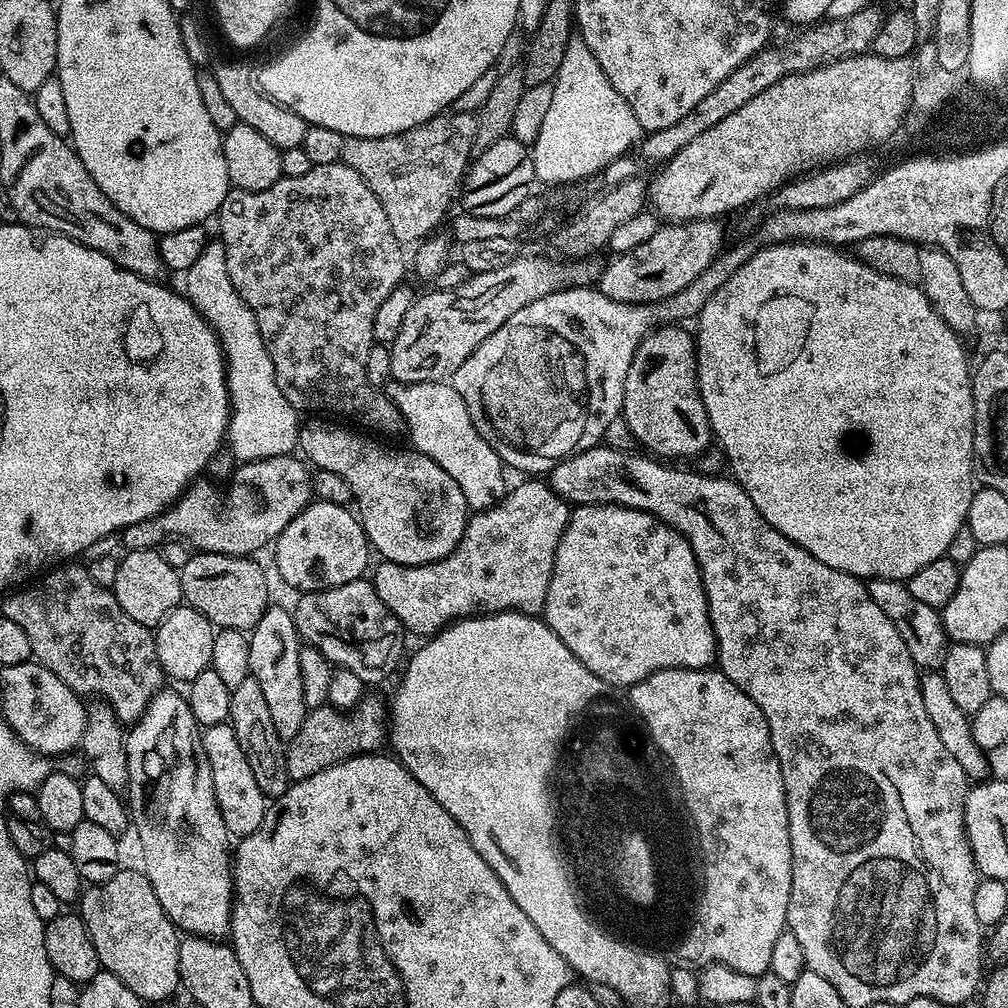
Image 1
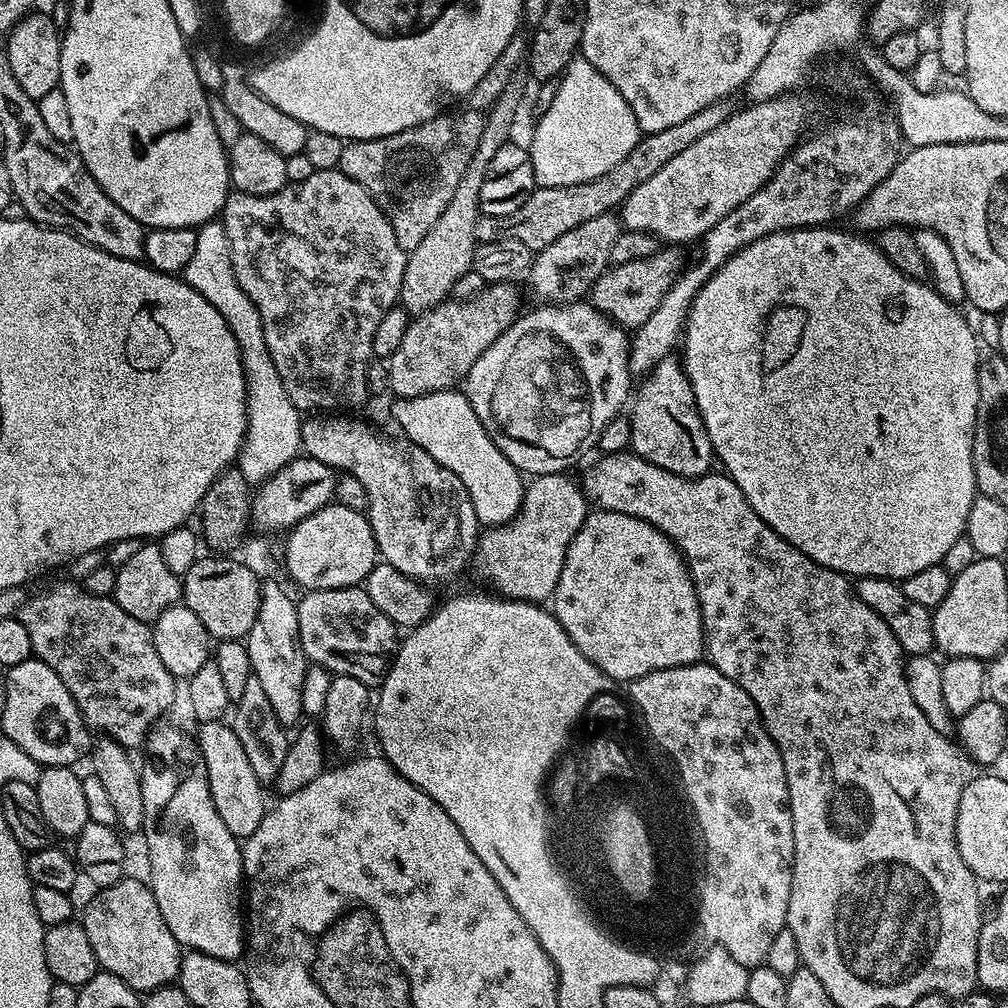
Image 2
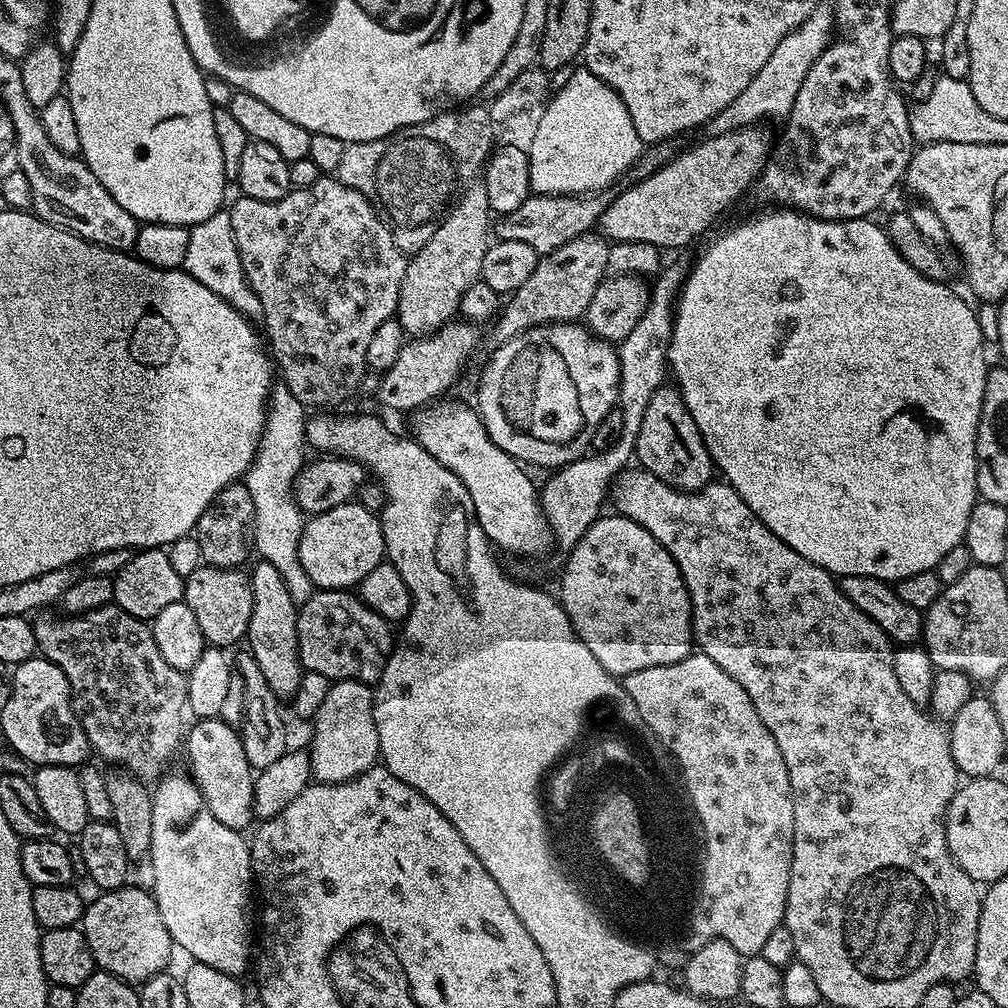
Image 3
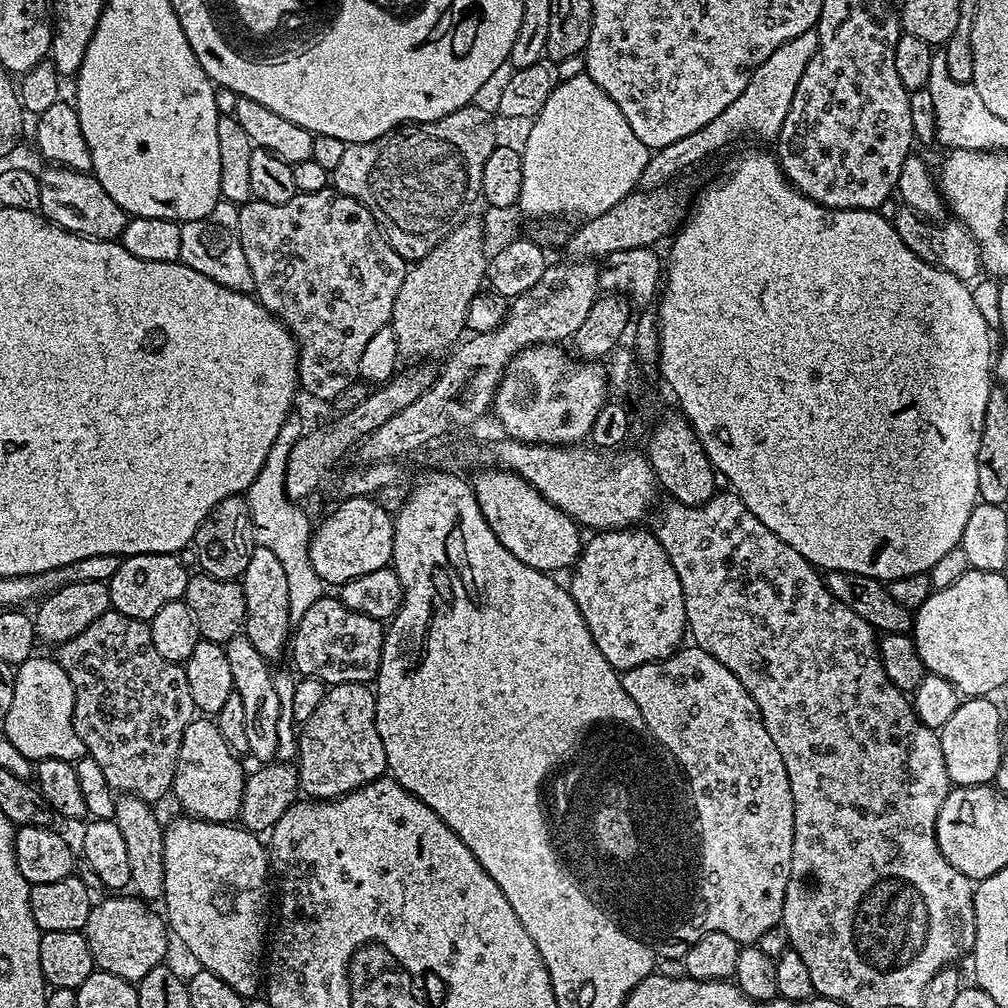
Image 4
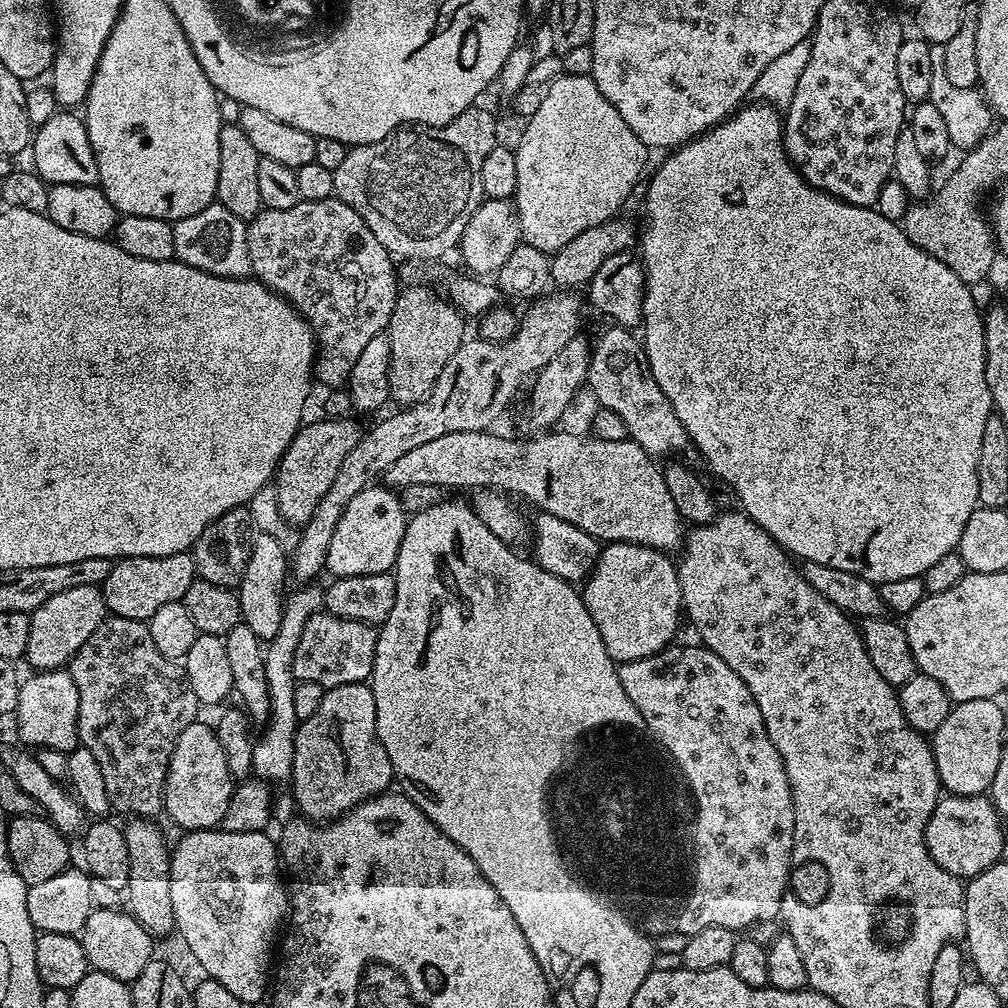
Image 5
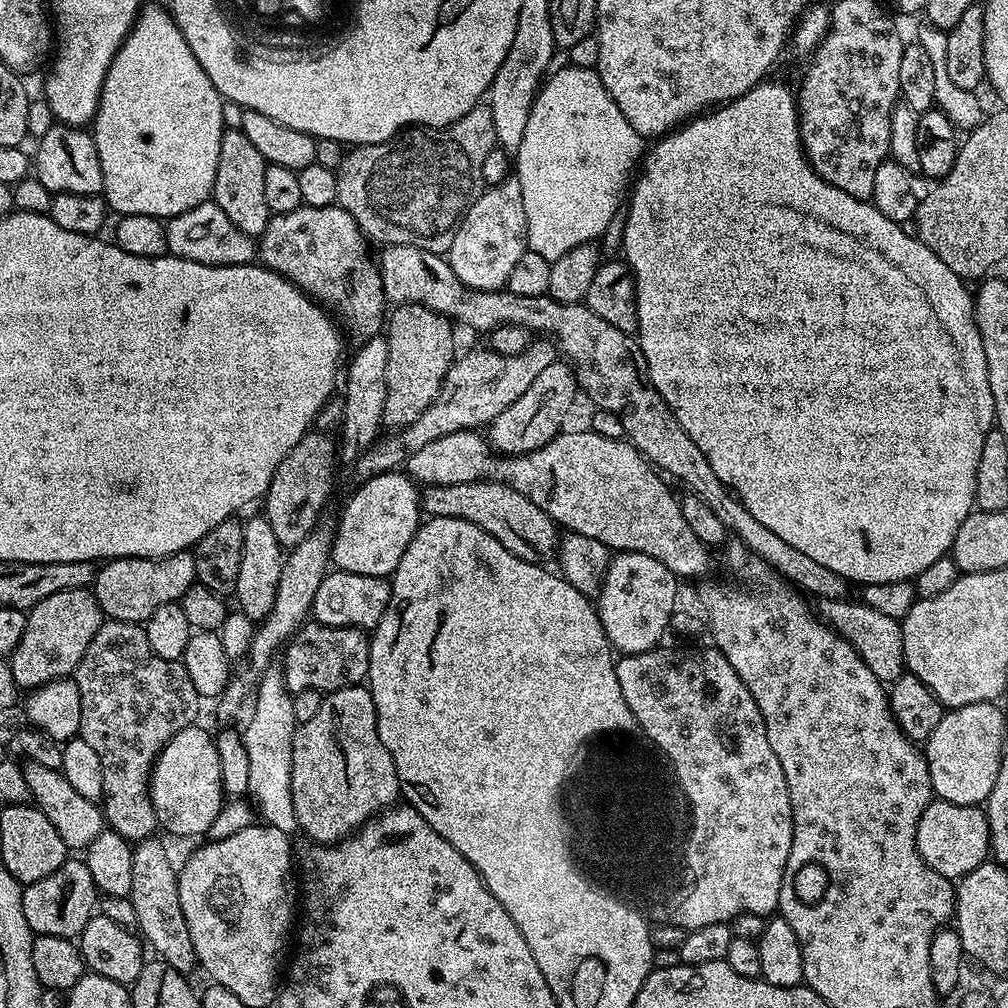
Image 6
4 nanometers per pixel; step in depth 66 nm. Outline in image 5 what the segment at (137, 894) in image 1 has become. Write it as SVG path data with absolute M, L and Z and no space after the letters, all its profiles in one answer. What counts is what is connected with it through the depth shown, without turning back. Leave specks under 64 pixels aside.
M93 907L84 923L83 932L79 933L79 938L86 950L89 969L110 974L110 978L131 982L136 980L138 974L142 974L142 970L146 970L146 966L153 960L154 937L132 917L131 911L123 911Z

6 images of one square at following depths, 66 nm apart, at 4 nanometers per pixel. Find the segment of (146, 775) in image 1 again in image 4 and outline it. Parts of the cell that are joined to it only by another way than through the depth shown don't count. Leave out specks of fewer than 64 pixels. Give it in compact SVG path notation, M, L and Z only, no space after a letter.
M180 814L177 820L167 821L164 830L164 895L162 897L163 911L166 913L166 924L171 935L176 936L188 947L188 952L197 960L199 967L210 974L218 974L226 986L245 998L252 998L262 988L262 961L266 956L266 940L264 944L264 915L268 912L268 892L264 887L270 884L270 869L268 866L268 849L265 841L256 834L245 834L239 827L231 823L215 824L209 820L197 820L196 817Z

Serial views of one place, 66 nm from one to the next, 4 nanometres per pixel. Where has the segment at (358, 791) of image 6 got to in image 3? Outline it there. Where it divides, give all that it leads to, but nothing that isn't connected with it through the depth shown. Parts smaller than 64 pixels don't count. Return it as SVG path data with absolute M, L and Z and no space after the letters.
M337 680L329 683L326 698L322 701L322 706L318 706L318 714L310 721L310 727L312 727L310 755L312 757L313 781L321 784L341 784L360 776L366 770L377 767L380 760L380 743L374 722L373 699L373 689L360 680Z

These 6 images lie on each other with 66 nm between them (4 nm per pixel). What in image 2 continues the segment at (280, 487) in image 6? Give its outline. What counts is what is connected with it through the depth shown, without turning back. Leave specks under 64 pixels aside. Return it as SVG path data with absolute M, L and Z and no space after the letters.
M513 281L488 284L469 300L455 298L409 319L398 350L387 357L388 386L393 397L405 400L455 387L474 364L519 315L520 292Z

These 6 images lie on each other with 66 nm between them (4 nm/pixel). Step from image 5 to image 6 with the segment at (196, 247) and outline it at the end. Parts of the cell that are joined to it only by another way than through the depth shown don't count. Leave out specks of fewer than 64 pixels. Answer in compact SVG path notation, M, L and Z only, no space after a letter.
M205 202L194 206L194 210L186 210L182 214L171 217L166 224L168 230L168 252L194 262L217 264L218 266L234 266L235 264L251 264L257 259L258 248L253 237L242 234L226 214L214 202Z

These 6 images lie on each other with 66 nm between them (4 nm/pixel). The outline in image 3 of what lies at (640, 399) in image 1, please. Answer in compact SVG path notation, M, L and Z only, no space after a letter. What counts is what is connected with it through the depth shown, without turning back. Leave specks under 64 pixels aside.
M661 386L654 398L650 398L650 406L646 406L646 414L642 414L642 430L638 430L635 459L638 464L640 460L639 467L643 471L654 474L681 492L699 492L701 488L713 483L712 455L706 450L698 422L690 418L690 410L684 405L679 388Z

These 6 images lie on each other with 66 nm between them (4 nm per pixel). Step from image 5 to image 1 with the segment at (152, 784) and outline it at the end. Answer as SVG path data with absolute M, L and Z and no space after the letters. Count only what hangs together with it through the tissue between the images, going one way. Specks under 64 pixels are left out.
M80 562L53 567L32 582L37 584L13 591L2 608L3 615L22 626L26 638L30 638L35 663L62 678L81 698L100 692L99 699L115 710L121 722L135 722L166 680L158 662L156 637L153 629L134 622L118 606L111 588L98 586L87 567L76 563Z

